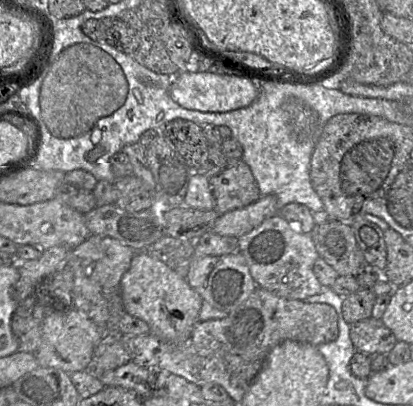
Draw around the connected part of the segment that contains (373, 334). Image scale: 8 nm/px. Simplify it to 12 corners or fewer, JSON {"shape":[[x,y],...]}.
{"shape":[[381,319],[350,325],[356,351],[388,354],[397,339]]}

